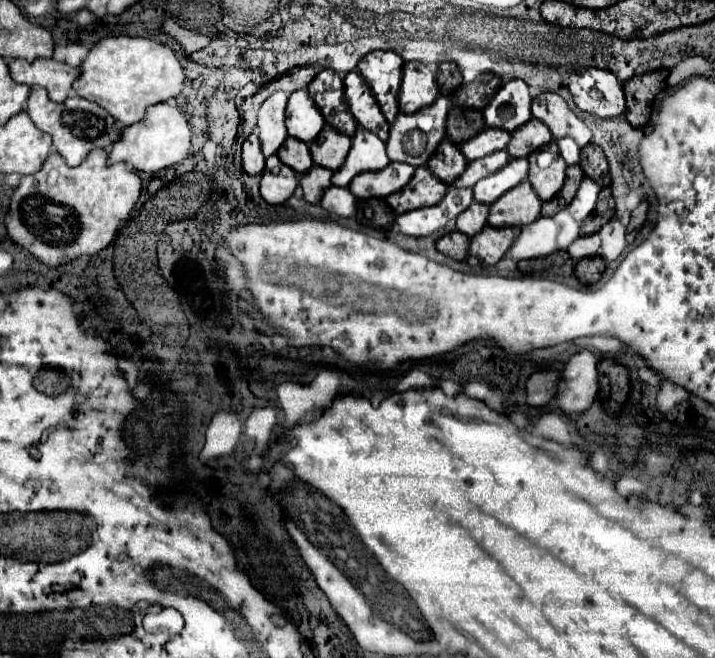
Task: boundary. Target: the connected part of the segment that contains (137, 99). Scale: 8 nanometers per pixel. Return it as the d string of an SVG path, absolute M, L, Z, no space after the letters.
M106 37L98 41L82 63L82 75L74 81L74 91L84 99L94 99L106 107L122 125L144 119L146 109L182 93L186 83L184 69L168 45L144 37Z

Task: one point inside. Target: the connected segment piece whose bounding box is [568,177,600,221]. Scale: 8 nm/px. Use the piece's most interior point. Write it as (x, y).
(585, 201)

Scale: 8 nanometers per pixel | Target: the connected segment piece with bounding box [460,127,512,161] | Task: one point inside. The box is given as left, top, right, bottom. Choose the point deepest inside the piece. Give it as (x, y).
(492, 140)

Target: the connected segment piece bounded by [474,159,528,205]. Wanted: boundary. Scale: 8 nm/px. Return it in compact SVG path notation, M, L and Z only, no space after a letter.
M512 159L502 171L496 171L494 175L480 179L474 187L474 197L478 203L492 205L496 199L500 199L506 191L520 185L528 175L528 161L526 159Z

